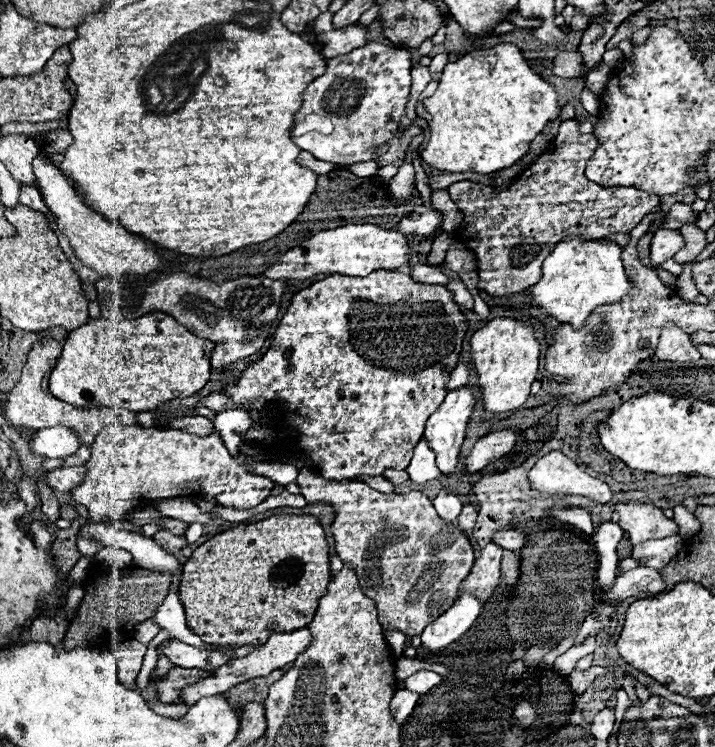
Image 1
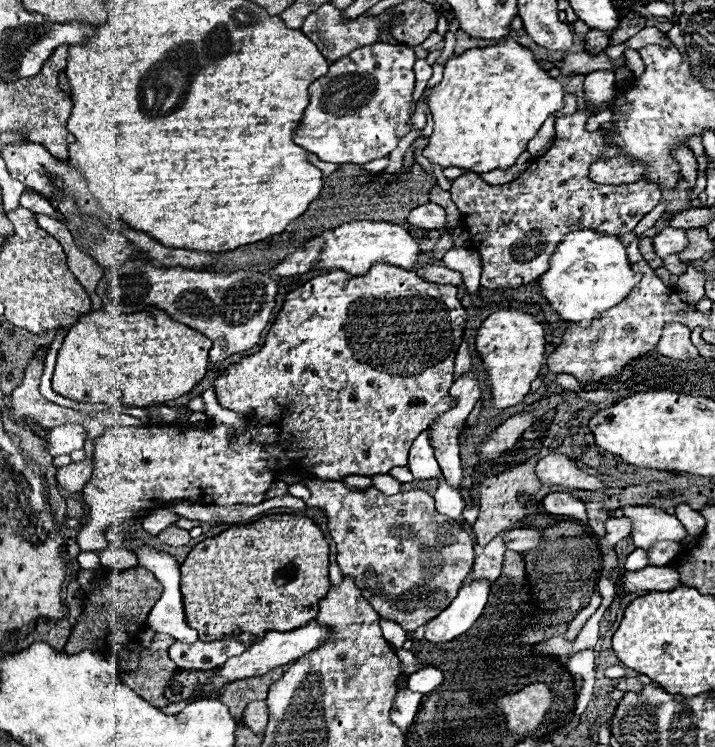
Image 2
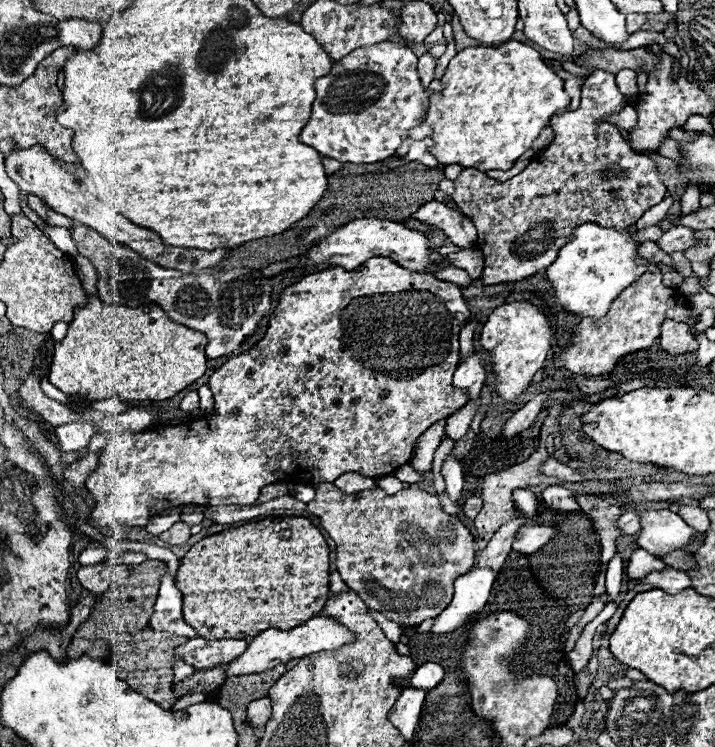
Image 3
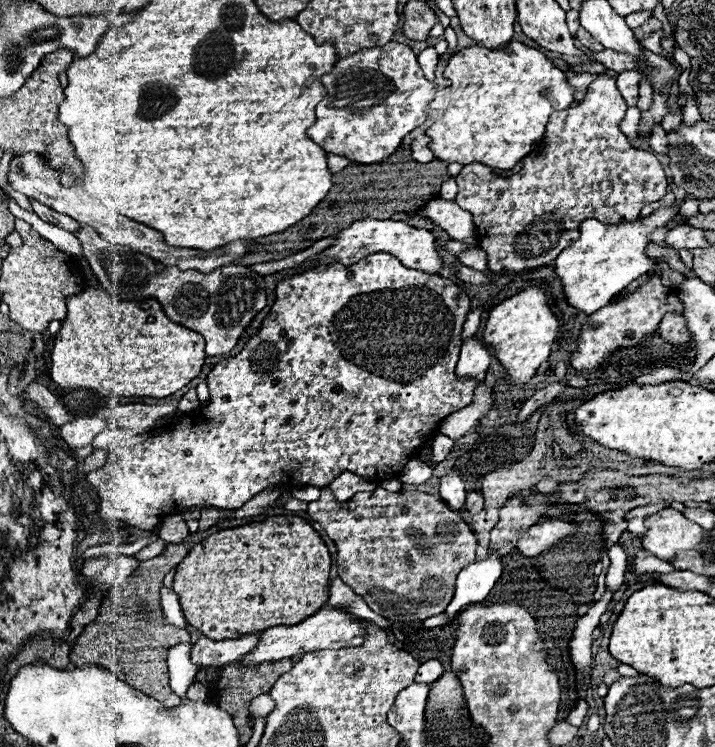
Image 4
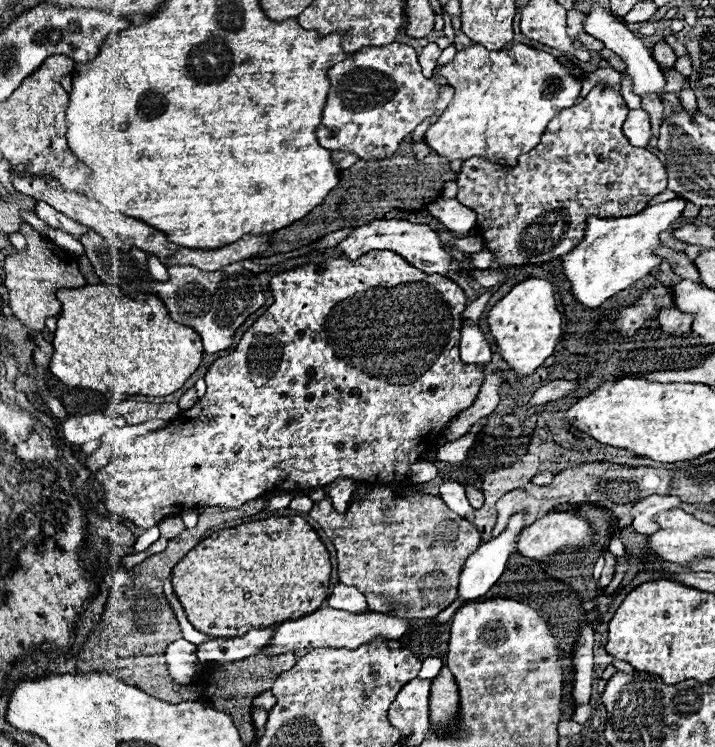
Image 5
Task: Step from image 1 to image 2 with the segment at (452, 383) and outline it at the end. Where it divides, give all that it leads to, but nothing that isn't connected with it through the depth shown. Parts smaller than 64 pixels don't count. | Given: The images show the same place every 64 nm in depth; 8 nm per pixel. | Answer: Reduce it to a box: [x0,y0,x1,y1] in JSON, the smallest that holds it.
[454,342,472,378]

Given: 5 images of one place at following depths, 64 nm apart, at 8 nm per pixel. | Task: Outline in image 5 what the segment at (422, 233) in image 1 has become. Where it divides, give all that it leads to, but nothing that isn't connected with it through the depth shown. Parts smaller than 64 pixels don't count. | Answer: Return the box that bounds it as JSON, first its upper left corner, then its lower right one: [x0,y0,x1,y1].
[428,200,476,238]

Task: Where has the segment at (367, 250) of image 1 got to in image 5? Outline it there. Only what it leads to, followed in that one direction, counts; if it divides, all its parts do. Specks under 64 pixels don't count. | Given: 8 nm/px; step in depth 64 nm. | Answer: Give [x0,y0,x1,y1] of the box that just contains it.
[336,220,450,274]

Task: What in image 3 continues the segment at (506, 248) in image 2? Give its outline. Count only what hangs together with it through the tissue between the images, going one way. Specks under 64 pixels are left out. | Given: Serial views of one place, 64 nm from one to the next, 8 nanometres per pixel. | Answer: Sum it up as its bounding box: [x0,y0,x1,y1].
[452,70,666,286]

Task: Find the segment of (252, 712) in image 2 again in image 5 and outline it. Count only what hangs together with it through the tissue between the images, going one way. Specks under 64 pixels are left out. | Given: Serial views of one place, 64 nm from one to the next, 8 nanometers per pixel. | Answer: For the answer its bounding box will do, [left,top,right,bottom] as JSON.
[252,690,276,710]

